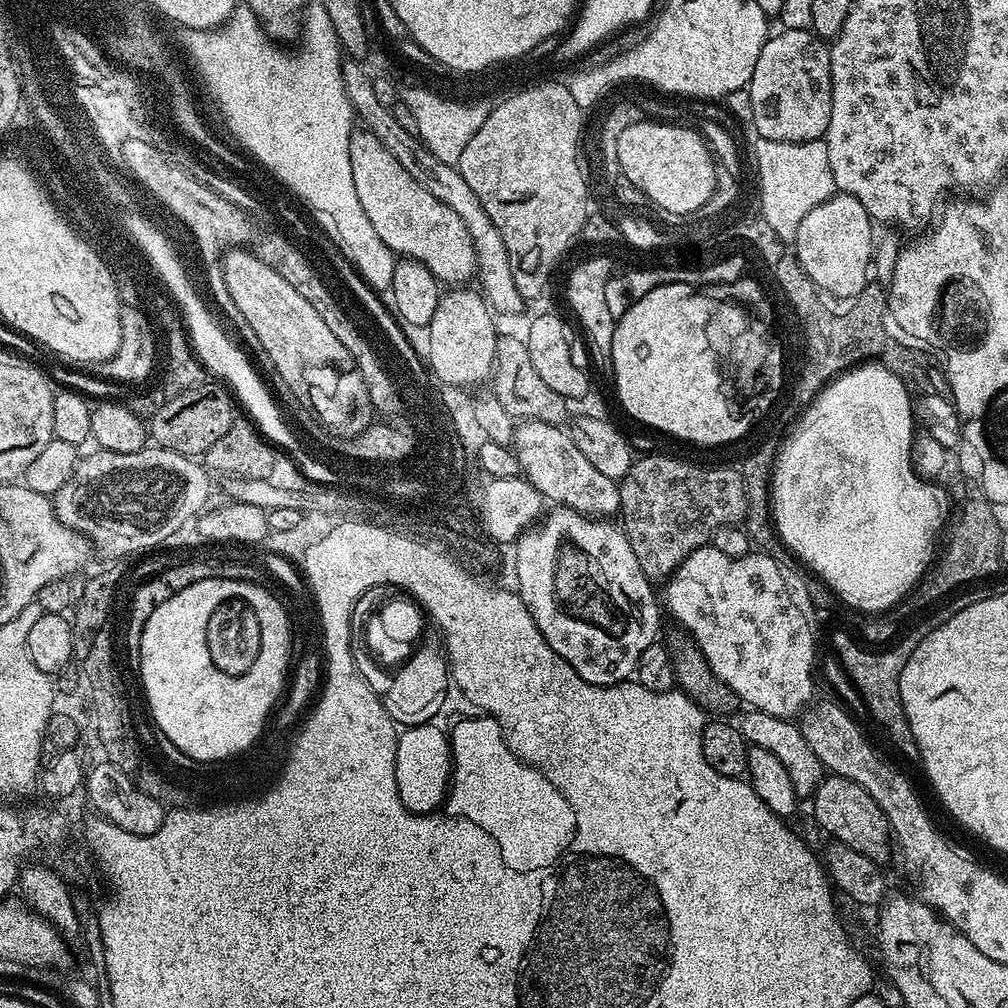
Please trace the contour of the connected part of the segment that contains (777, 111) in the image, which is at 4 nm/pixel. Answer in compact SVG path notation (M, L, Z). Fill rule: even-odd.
M809 29L780 30L780 33L769 35L768 41L762 46L762 54L758 54L758 62L754 62L754 74L747 86L750 94L750 102L754 106L754 118L751 127L756 128L756 136L762 140L774 142L810 142L811 140L823 140L830 126L830 106L832 105L832 79L830 78L830 48L825 41L821 40L815 32Z

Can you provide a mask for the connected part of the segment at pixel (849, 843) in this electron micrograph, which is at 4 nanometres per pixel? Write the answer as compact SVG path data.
M825 775L812 793L810 803L821 830L829 832L840 843L837 845L858 856L865 856L875 864L887 865L888 844L890 848L888 819L886 814L882 814L878 802L874 802L874 798L870 798L870 794L866 794L858 782L850 782L850 778L841 776Z

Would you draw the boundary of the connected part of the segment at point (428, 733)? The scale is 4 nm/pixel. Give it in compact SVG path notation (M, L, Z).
M434 724L411 726L403 729L397 737L395 781L399 797L408 812L428 815L437 811L447 797L451 781L451 741Z

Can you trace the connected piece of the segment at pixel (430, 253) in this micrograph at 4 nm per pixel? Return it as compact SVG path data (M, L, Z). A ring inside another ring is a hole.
M356 130L349 142L351 173L354 174L354 190L358 190L358 202L370 218L370 226L378 233L378 238L390 246L397 257L417 260L434 274L444 286L464 286L468 279L477 275L476 251L466 230L466 222L450 210L430 190L414 182L414 174L405 170L386 150L386 146L367 130Z

